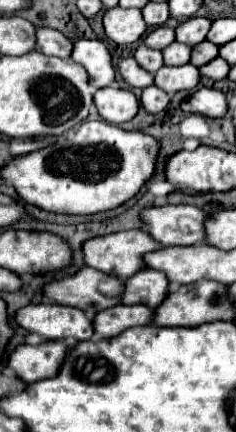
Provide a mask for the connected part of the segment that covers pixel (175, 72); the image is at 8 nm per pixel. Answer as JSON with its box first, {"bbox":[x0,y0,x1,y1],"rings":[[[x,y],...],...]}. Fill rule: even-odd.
{"bbox":[154,63,200,95],"rings":[[[186,63],[180,67],[160,67],[154,75],[154,85],[166,91],[168,95],[174,95],[184,89],[194,89],[200,83],[200,73],[194,65]]]}

